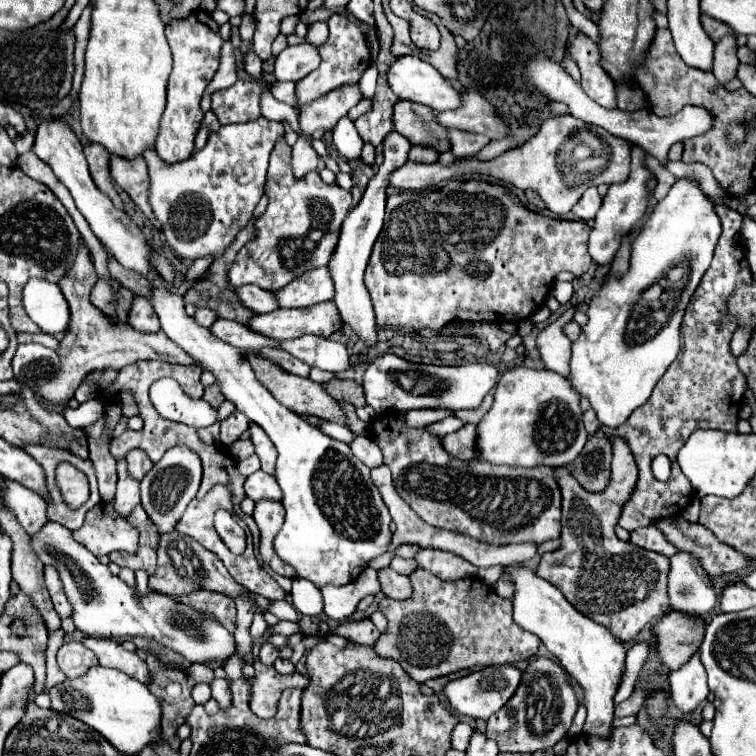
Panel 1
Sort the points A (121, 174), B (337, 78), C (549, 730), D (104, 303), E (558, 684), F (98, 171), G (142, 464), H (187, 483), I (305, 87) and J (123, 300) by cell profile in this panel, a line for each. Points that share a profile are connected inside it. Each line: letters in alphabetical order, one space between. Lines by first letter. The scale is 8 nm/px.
A
B I
C E
D J
F
G
H

